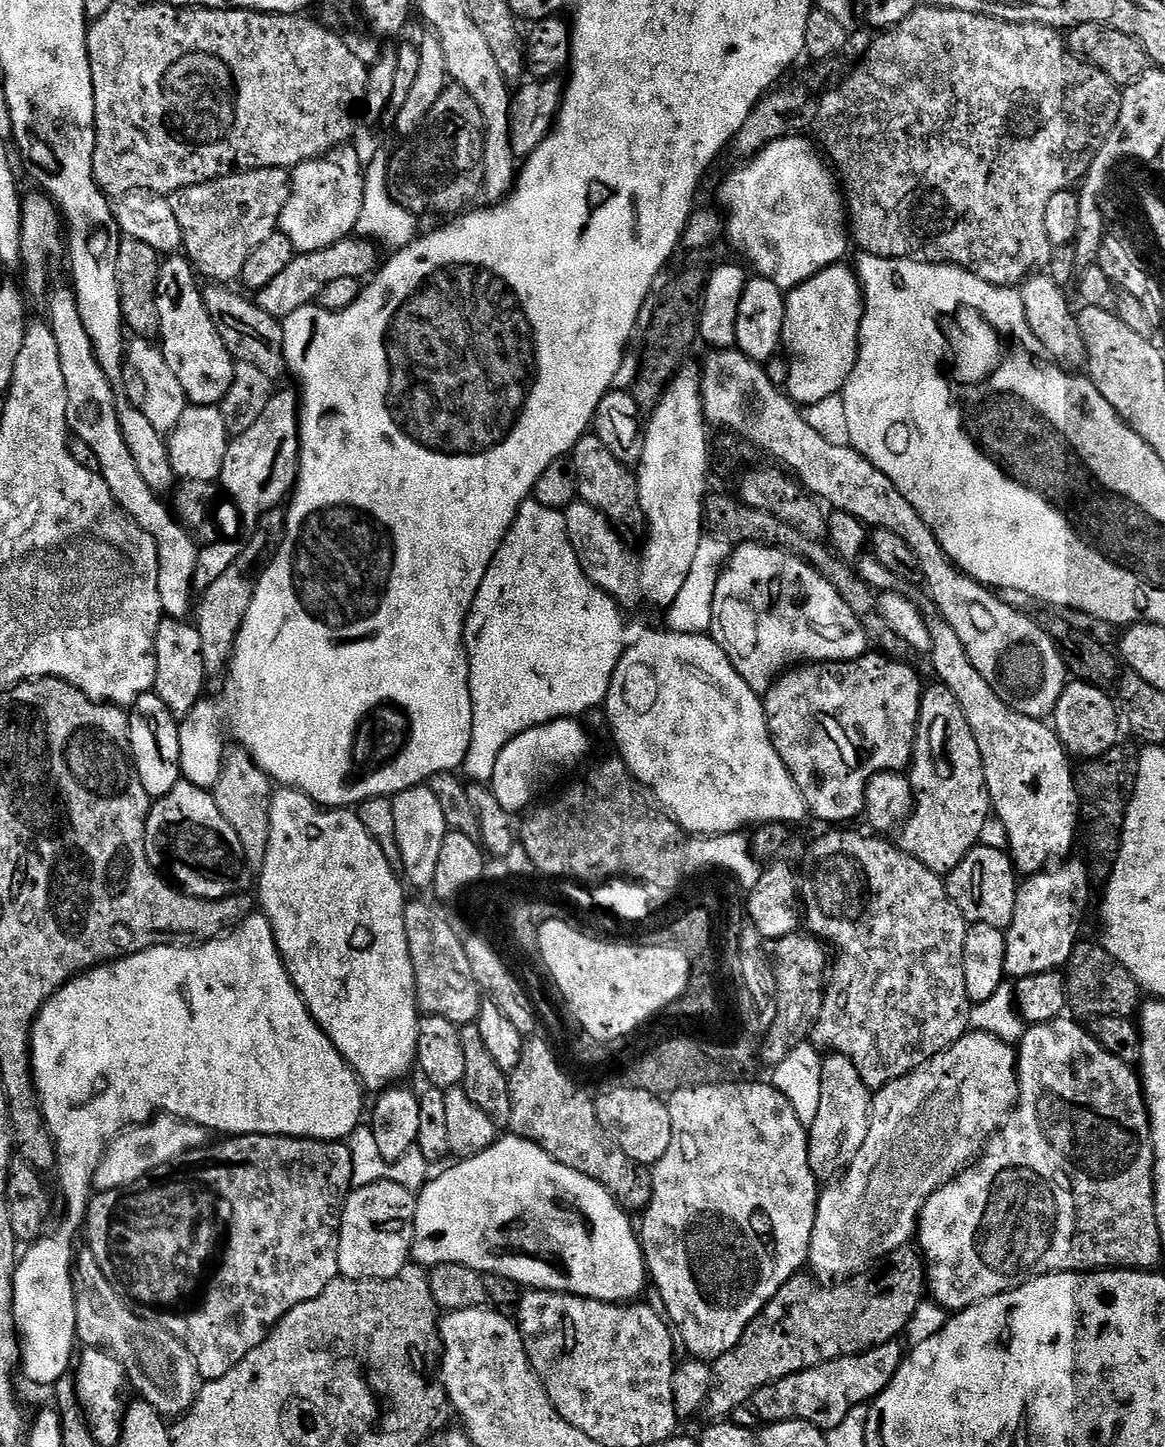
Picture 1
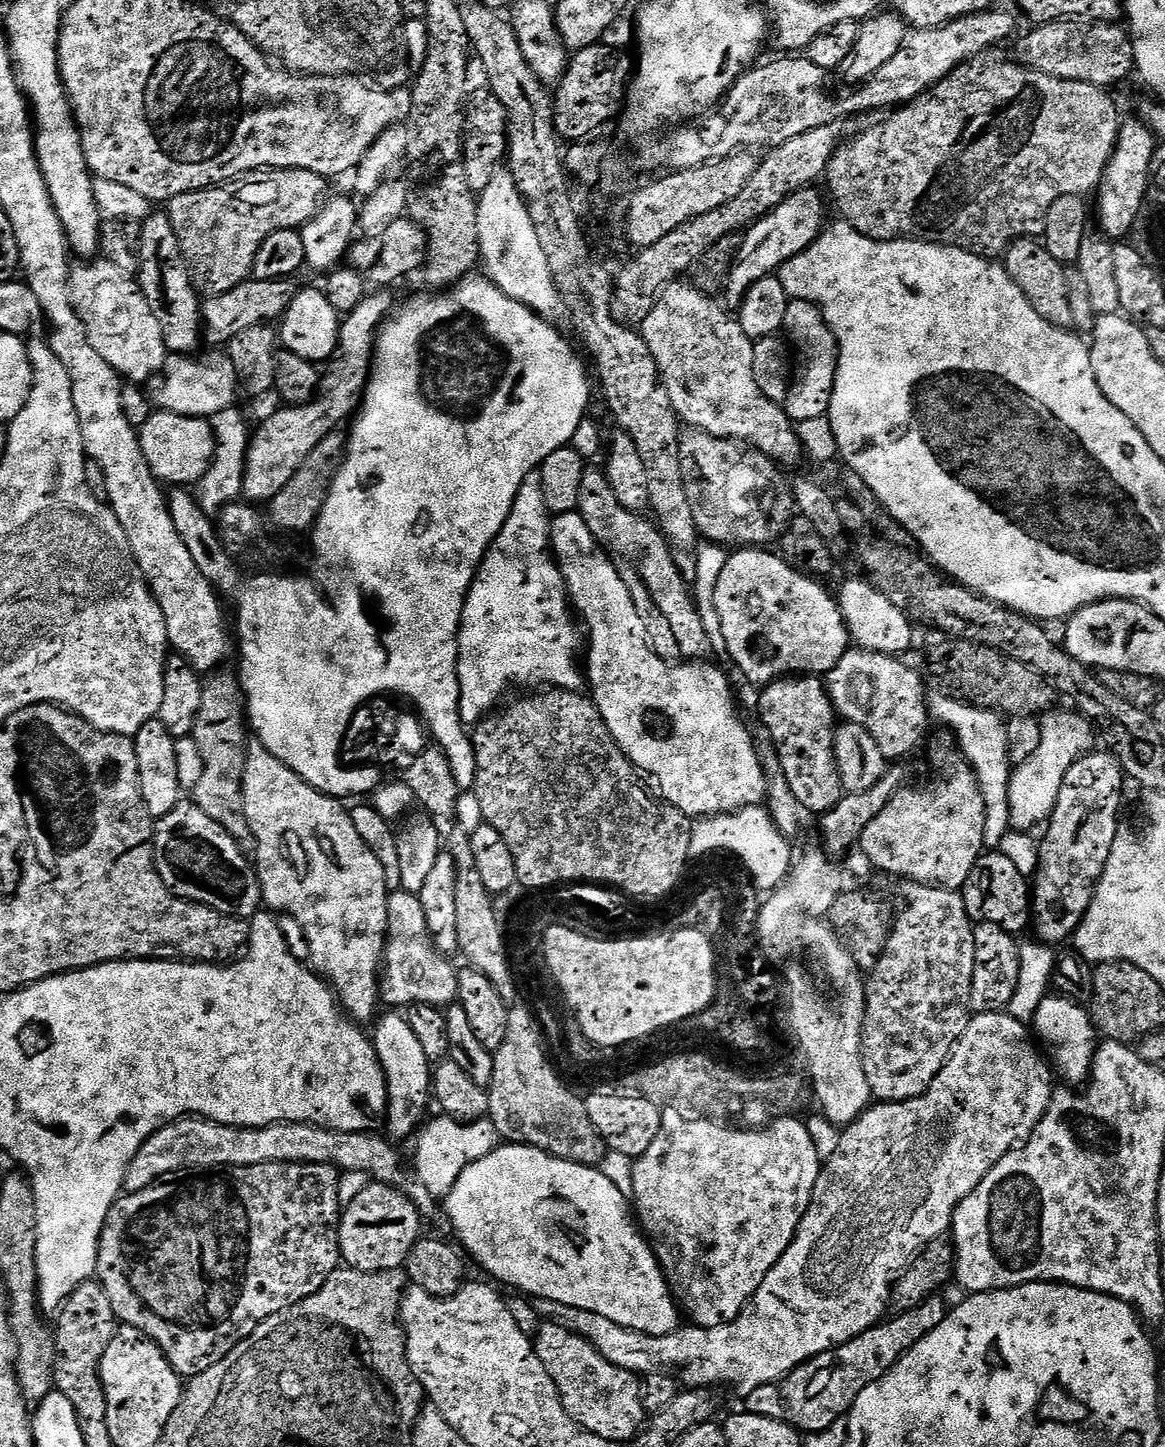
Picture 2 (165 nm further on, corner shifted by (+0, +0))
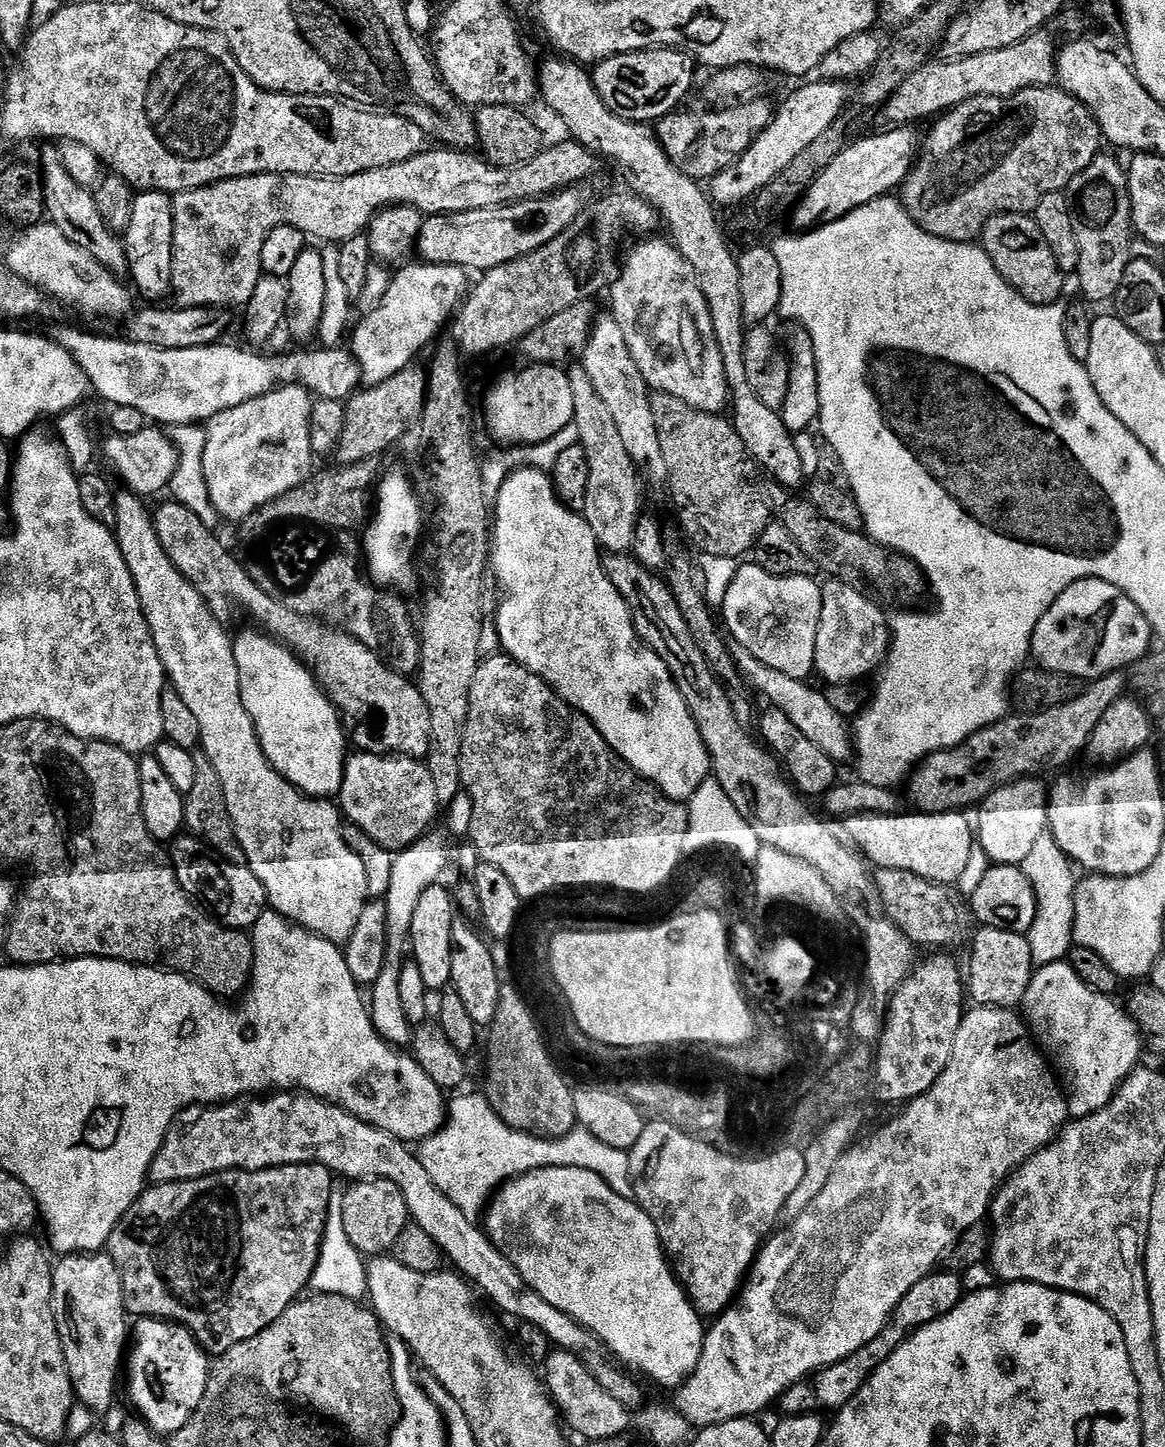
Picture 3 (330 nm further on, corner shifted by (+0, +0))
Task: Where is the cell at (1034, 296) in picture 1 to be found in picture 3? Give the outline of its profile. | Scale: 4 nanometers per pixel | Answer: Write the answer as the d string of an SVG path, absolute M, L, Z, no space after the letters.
M1019 212L1000 213L984 227L982 247L990 262L994 262L998 274L1002 274L1032 304L1054 304L1061 299L1059 296L1064 292L1061 261L1031 215Z

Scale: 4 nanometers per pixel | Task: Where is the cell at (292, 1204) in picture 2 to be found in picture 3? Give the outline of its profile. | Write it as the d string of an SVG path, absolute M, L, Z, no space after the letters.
M291 1164L290 1166L264 1168L258 1172L236 1169L216 1172L212 1176L203 1176L182 1182L152 1184L145 1187L144 1193L133 1202L130 1210L126 1210L123 1218L116 1223L106 1246L109 1251L119 1251L124 1258L138 1260L138 1264L146 1264L146 1268L140 1268L140 1272L148 1272L146 1292L148 1292L148 1288L152 1288L150 1292L154 1292L156 1298L152 1298L150 1308L140 1306L140 1318L150 1318L150 1310L154 1310L154 1314L158 1312L158 1320L175 1322L185 1328L198 1322L196 1329L199 1329L199 1333L195 1338L200 1347L204 1349L205 1353L219 1358L226 1350L233 1349L234 1346L256 1337L262 1330L269 1328L290 1305L305 1295L304 1287L307 1289L311 1285L312 1275L320 1257L320 1244L324 1240L324 1227L326 1226L333 1187L334 1173L321 1164Z

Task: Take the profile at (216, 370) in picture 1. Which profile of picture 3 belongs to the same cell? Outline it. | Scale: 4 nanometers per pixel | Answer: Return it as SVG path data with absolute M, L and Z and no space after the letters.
M141 191L133 202L133 212L127 231L123 233L124 248L128 251L130 276L136 279L134 288L145 296L145 301L160 302L164 295L172 292L172 247L174 246L174 214L172 213L172 196L166 192Z

